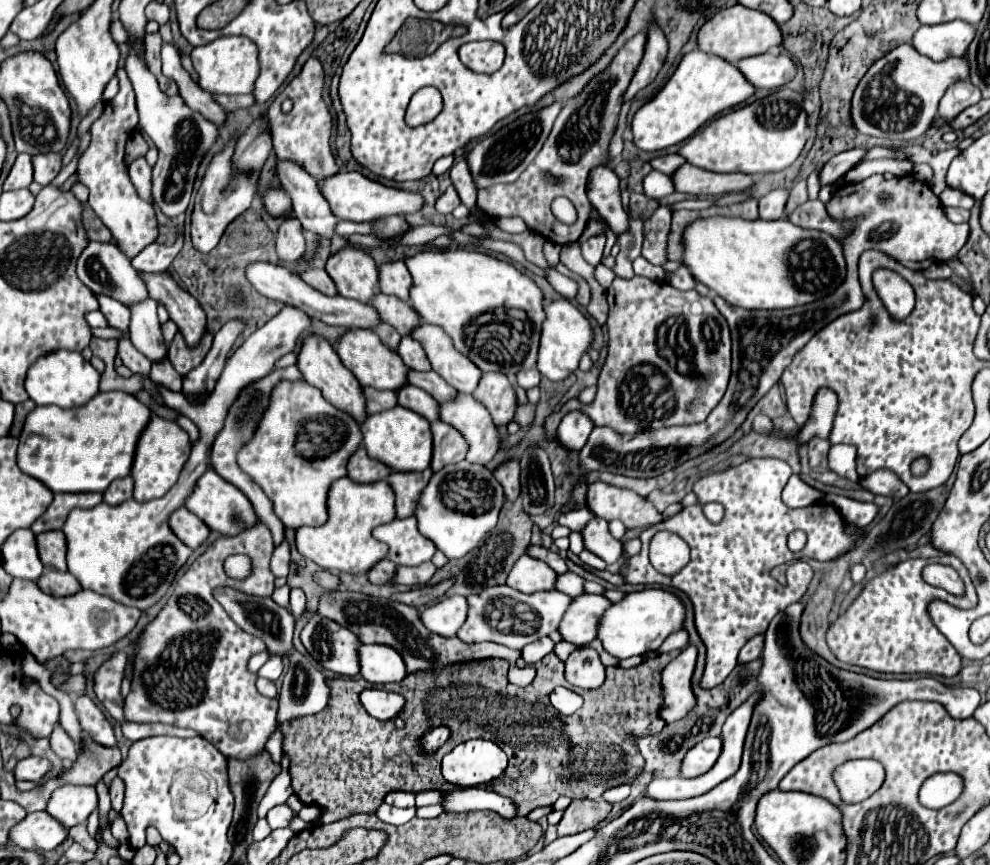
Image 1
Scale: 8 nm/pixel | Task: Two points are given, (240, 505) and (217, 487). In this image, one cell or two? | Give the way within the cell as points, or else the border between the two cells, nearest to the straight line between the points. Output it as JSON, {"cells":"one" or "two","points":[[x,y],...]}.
{"cells":"one","points":[[231,492]]}

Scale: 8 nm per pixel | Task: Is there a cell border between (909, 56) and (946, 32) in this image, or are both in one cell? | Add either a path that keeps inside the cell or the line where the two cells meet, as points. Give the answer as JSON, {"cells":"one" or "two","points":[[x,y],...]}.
{"cells":"two","points":[[911,44],[919,53],[930,57],[933,61],[944,61],[949,57],[966,56]]}

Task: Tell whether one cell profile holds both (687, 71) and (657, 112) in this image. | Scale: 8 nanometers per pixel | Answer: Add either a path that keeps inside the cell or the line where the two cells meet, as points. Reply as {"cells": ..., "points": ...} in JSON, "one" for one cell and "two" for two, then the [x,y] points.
{"cells":"one","points":[[679,101],[661,113]]}

